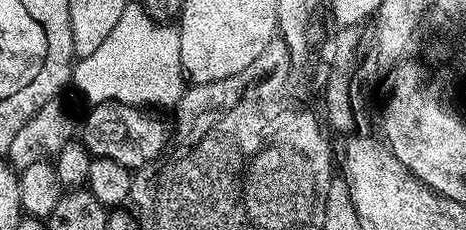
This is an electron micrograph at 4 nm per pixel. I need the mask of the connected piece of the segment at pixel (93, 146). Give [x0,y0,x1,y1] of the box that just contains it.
[79,101,171,171]

